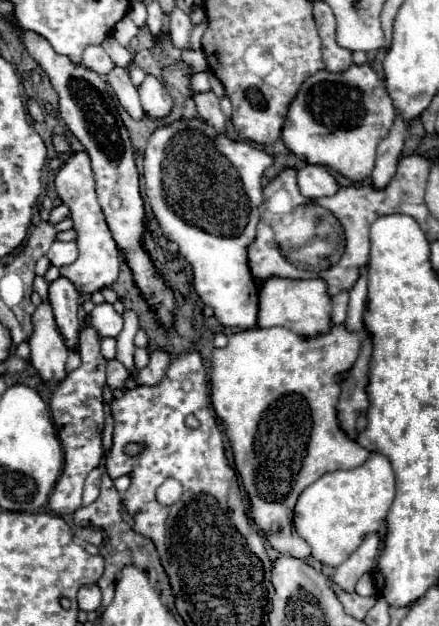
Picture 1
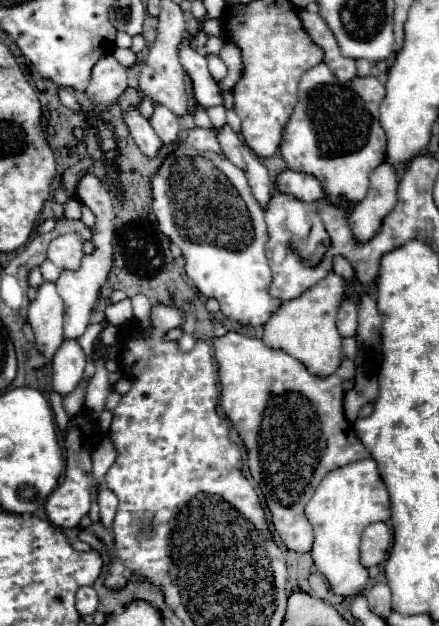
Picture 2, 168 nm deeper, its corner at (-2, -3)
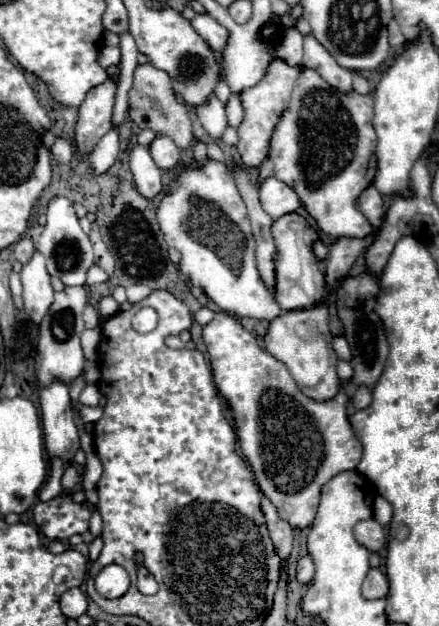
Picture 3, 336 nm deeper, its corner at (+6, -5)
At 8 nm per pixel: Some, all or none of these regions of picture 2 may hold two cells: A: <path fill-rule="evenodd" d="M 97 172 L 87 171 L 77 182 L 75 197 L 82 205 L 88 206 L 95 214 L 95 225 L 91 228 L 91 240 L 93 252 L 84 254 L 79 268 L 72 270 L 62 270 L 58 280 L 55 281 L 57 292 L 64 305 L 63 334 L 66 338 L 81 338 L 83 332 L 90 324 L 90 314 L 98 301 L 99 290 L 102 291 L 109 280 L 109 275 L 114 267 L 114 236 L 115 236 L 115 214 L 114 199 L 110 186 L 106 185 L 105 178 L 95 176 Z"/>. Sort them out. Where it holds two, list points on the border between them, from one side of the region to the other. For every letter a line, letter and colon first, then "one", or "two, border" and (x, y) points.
A: one

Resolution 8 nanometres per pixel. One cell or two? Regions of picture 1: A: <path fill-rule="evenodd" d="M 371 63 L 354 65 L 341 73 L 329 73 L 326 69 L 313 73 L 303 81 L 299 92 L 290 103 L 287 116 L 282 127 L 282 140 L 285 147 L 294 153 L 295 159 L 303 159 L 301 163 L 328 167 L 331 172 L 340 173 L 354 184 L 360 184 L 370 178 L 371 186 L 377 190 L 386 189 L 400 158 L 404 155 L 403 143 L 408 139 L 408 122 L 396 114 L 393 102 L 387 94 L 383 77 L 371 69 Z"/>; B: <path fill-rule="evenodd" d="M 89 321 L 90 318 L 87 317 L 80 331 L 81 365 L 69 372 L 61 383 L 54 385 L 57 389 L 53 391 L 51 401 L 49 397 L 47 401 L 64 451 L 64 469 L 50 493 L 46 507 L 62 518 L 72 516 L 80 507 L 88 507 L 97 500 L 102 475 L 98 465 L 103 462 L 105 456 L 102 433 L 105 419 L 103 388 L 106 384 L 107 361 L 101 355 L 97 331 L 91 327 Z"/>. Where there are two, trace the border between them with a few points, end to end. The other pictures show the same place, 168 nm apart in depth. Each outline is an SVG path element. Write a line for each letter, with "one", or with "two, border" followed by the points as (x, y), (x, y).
A: two, border (396, 114), (389, 131), (376, 147), (374, 165), (370, 172), (370, 177)
B: two, border (97, 468), (95, 467), (85, 477), (81, 494), (82, 505)

